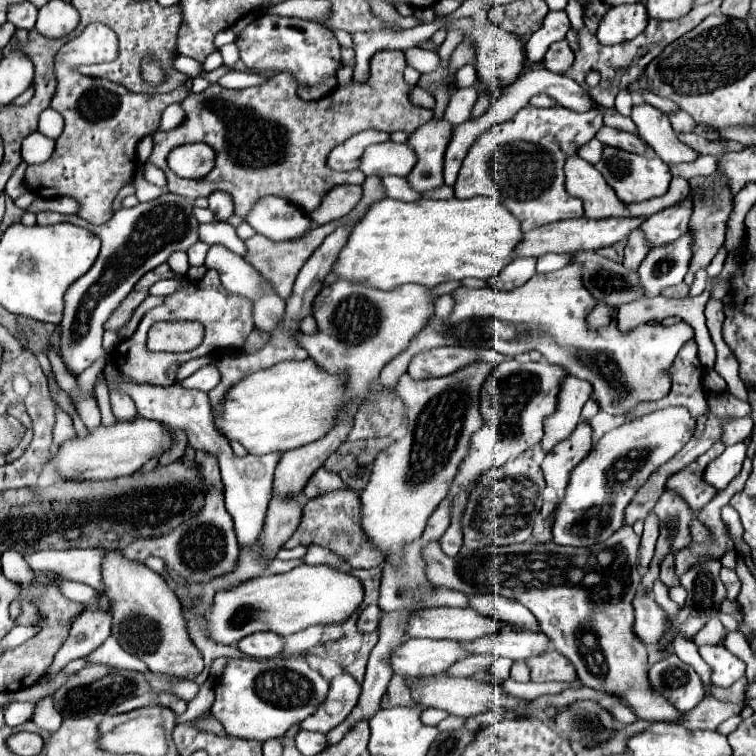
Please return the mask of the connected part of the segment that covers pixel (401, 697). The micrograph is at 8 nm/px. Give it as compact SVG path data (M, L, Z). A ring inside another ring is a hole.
M393 675L393 679L389 681L389 687L387 687L387 693L381 701L381 707L397 707L397 705L413 705L409 677Z

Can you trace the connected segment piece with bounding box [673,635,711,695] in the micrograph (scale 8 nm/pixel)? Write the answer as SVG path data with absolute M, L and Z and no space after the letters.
M677 635L673 639L673 651L677 653L677 657L681 661L689 663L695 669L695 673L699 675L699 679L703 683L705 693L709 695L709 691L711 691L711 673L709 673L709 665L705 665L705 661L701 659L701 655L697 651L697 645L691 639L683 639L683 637Z

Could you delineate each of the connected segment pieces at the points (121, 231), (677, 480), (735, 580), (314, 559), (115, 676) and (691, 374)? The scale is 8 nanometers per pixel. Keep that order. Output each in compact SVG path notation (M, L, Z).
M161 195L155 201L139 203L131 209L119 209L107 223L95 227L83 221L77 215L61 215L61 213L39 213L39 225L57 225L57 223L71 223L83 229L89 229L101 239L101 253L93 267L75 281L67 295L65 295L65 313L59 325L59 353L65 363L65 369L75 377L83 373L93 361L99 357L107 357L101 337L103 337L103 323L109 319L113 309L121 305L121 301L131 293L135 283L157 265L165 263L173 251L187 251L199 237L197 229L199 223L191 211L191 199L181 195Z
M715 441L713 447L705 455L697 457L697 461L689 463L685 469L673 473L669 477L669 481L665 483L665 489L683 497L683 501L689 505L689 509L693 513L699 513L717 493L717 489L713 489L711 485L705 485L705 481L701 481L701 473L723 451L725 451L725 445L721 441Z
M723 566L720 571L720 578L726 587L727 598L729 600L735 599L740 591L741 582L734 569Z
M309 545L307 553L303 557L303 563L307 565L319 565L319 563L327 563L331 567L341 567L343 561L341 557L337 557L335 553L329 553L329 549L321 549L317 545Z
M87 665L81 671L69 675L69 679L55 691L53 701L55 701L55 709L65 719L69 719L69 717L87 717L91 713L105 713L111 707L123 703L125 699L143 695L147 691L153 691L153 689L143 677L139 677L139 673L119 671L105 665Z
M689 341L689 345L683 345L677 359L669 367L669 377L673 381L673 387L667 397L661 401L645 401L645 405L637 405L629 417L641 417L645 413L653 413L657 409L681 405L687 407L693 417L701 417L709 411L707 407L707 393L703 389L703 375L705 367L701 365L697 357L697 343Z

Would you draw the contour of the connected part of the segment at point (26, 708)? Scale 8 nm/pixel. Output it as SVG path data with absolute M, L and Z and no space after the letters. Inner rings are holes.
M19 701L19 703L11 703L5 709L5 721L9 727L19 727L27 721L33 719L33 711L35 711L35 701Z

